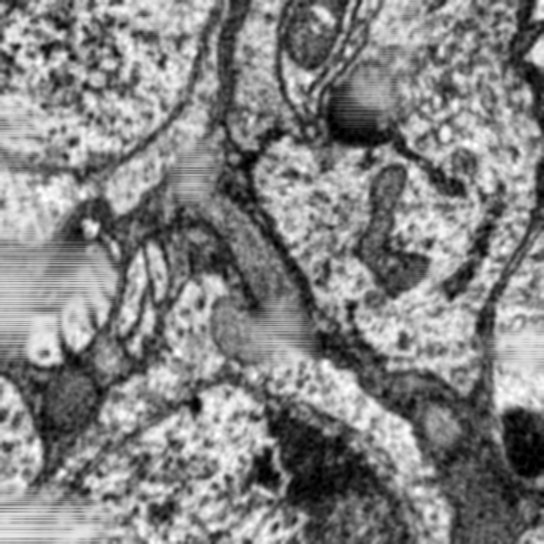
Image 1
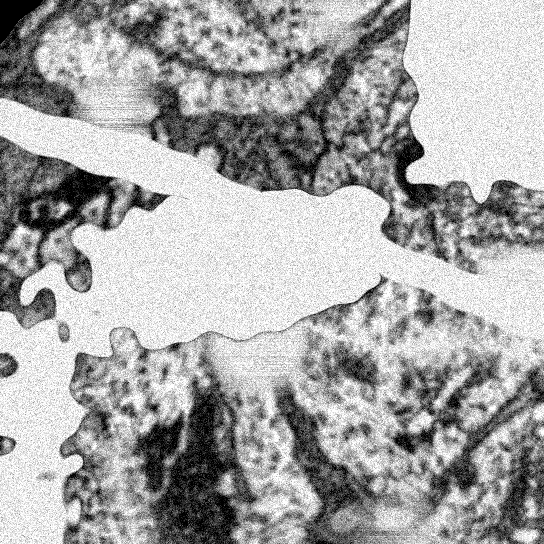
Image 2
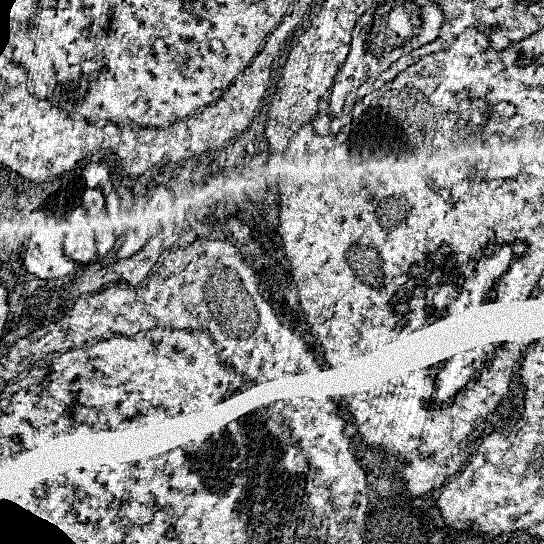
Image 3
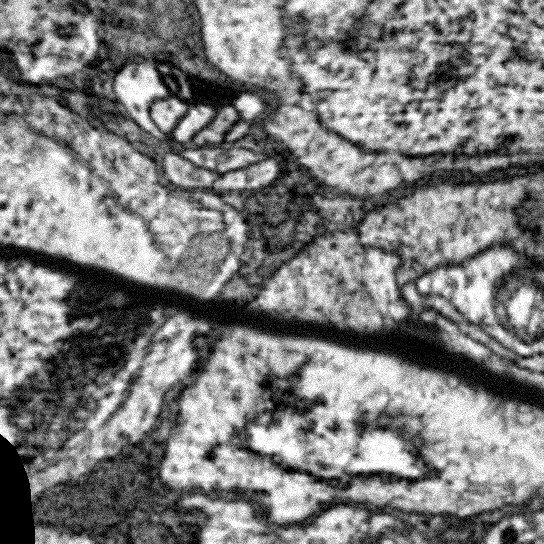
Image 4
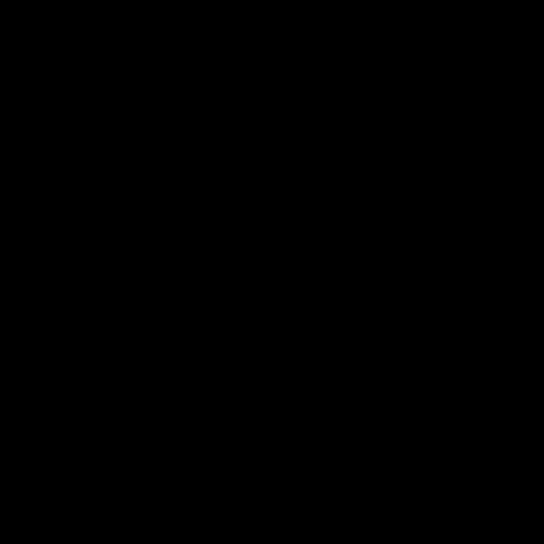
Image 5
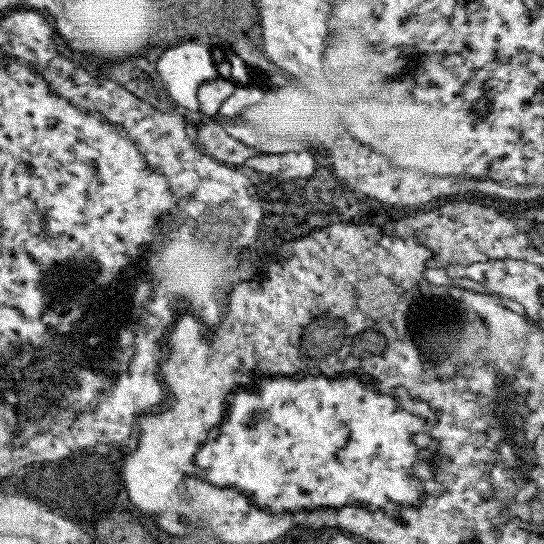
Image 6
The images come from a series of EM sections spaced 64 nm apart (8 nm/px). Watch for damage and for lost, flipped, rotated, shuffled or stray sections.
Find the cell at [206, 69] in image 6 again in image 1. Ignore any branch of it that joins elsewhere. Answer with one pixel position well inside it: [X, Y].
[43, 346]

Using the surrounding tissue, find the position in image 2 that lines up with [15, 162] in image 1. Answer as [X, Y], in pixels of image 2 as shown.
[118, 21]

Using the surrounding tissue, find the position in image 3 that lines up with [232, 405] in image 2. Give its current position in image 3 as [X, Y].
[277, 408]

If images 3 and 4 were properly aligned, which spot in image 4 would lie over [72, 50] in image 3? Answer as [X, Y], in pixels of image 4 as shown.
[350, 8]

